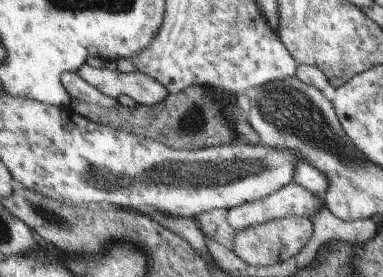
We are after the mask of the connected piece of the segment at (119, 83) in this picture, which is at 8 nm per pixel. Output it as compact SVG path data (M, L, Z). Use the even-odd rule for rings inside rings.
M84 64L78 74L102 93L115 98L126 95L139 105L157 105L167 97L167 91L159 81L138 70L124 73Z

